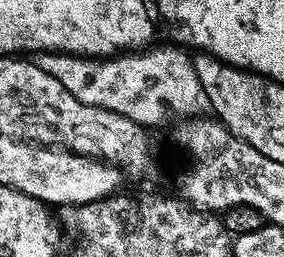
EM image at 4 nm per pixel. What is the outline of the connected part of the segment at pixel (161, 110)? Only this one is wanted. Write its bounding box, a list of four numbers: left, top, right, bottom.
[34,46,209,124]

